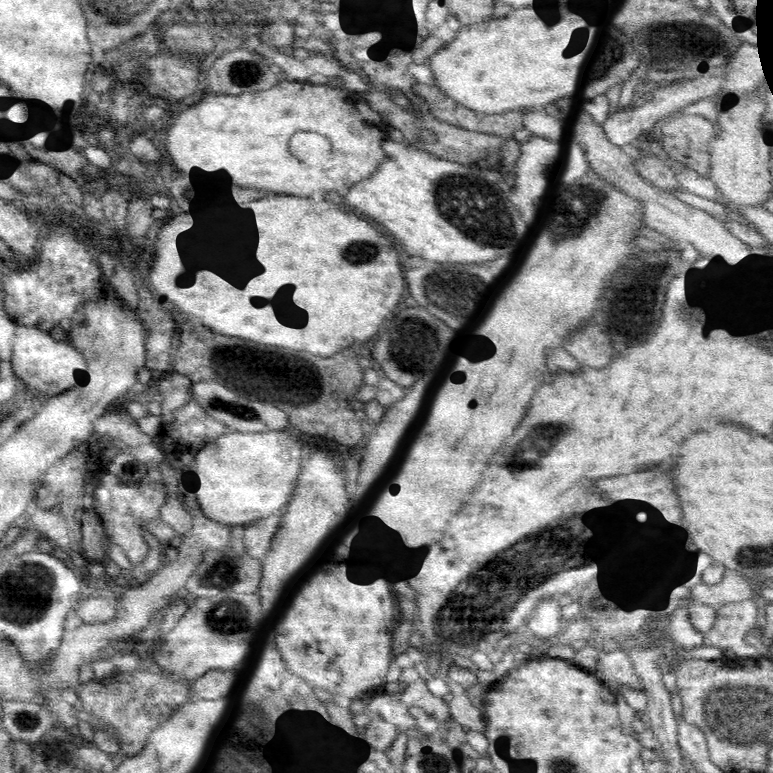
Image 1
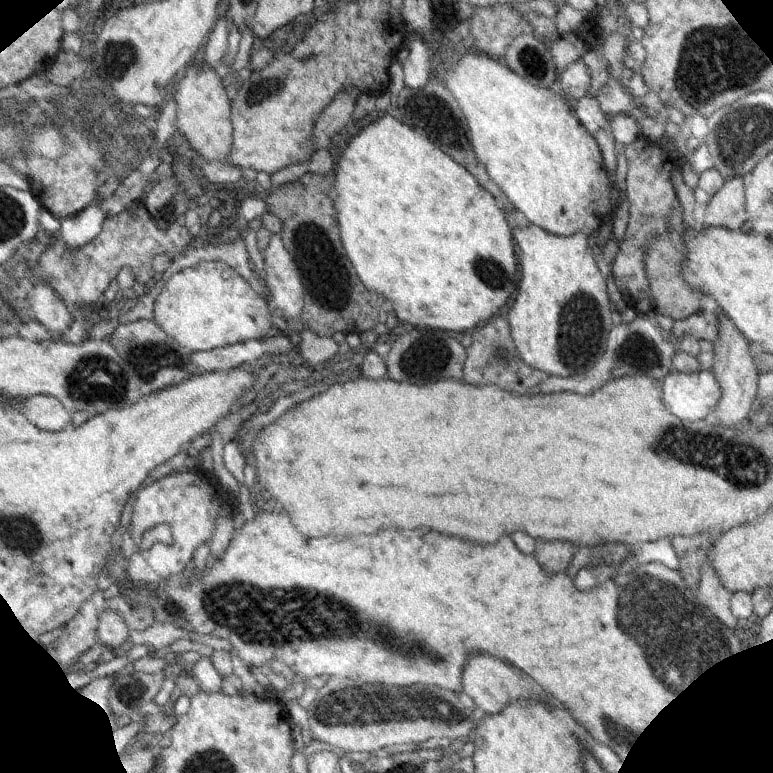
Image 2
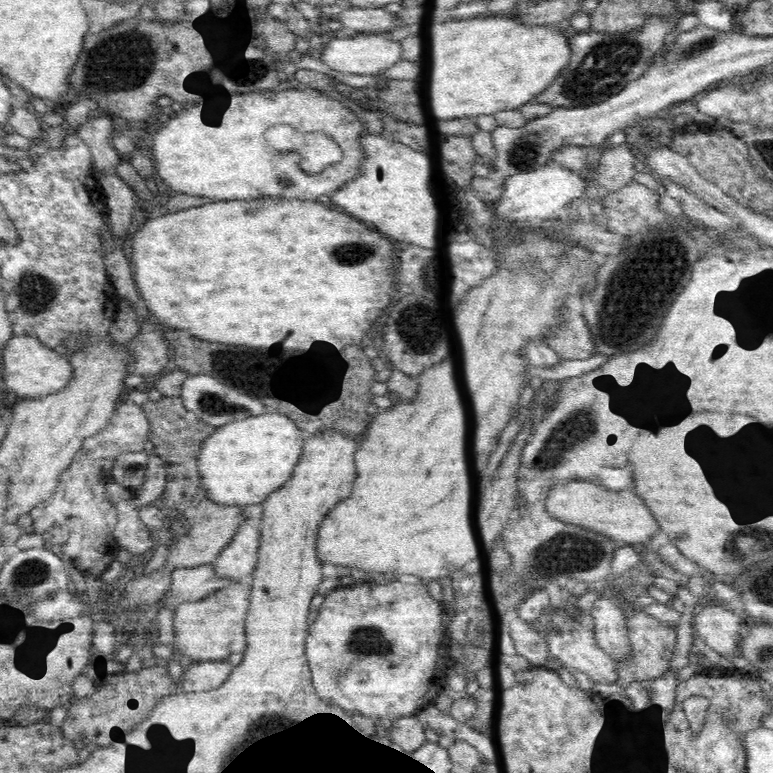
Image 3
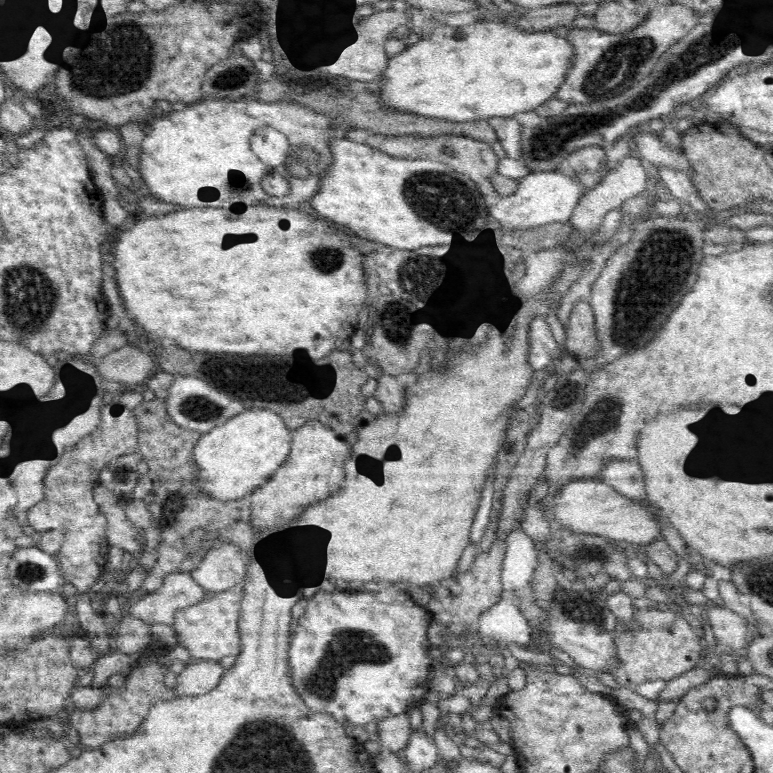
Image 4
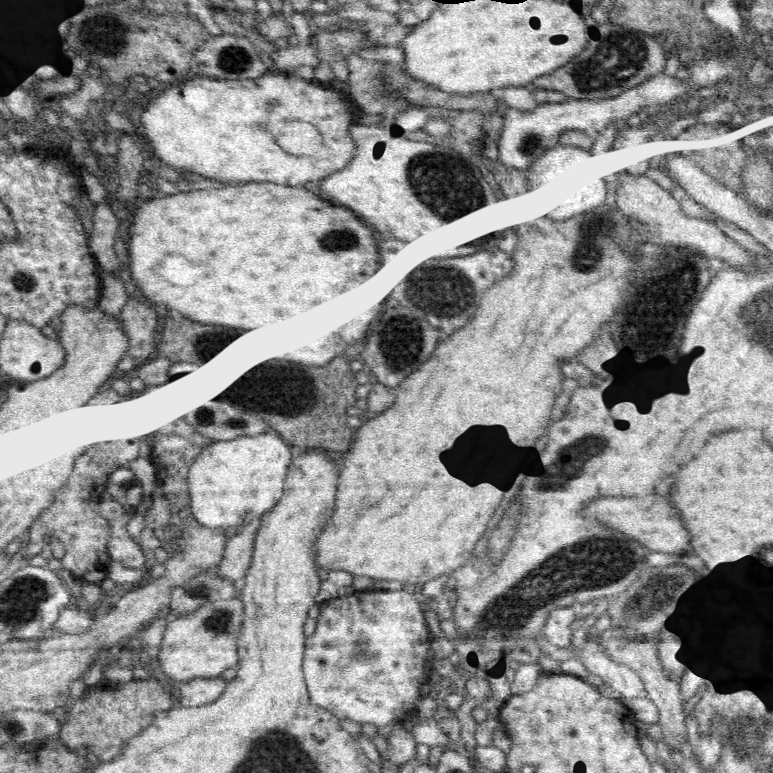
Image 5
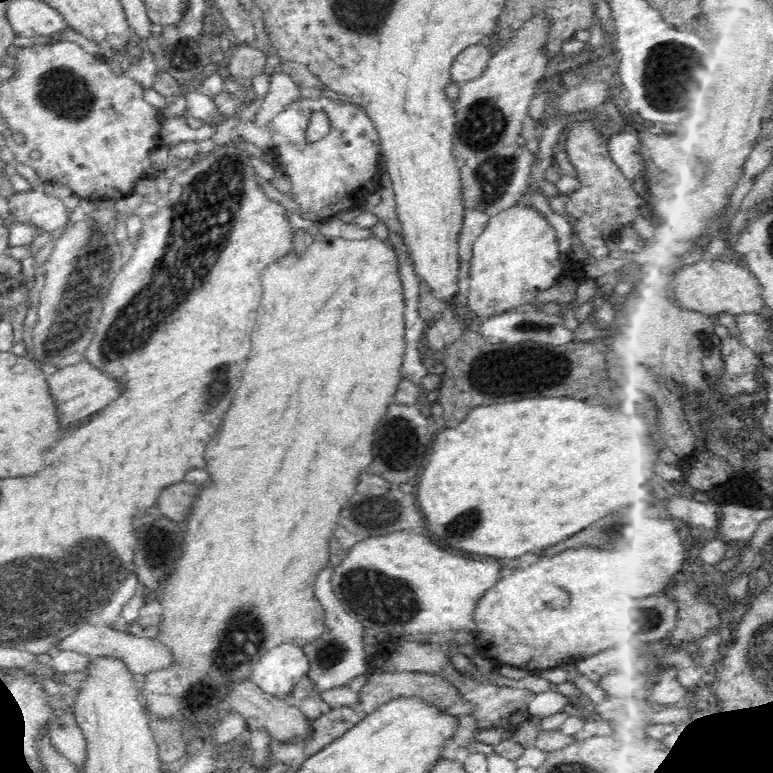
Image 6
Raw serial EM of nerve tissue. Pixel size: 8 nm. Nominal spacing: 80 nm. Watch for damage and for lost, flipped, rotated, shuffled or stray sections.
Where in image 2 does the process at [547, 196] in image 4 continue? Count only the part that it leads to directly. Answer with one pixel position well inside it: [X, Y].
[689, 398]

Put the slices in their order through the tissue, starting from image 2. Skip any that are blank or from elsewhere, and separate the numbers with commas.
2, 6, 1, 5, 3, 4

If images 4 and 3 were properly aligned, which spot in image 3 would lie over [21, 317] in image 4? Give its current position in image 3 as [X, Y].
[29, 316]

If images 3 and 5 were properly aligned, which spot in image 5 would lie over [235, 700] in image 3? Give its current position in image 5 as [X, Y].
[233, 718]

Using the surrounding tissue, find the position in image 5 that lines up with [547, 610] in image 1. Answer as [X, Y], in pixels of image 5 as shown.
[566, 627]

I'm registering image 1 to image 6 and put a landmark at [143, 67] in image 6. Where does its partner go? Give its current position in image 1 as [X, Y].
[482, 772]

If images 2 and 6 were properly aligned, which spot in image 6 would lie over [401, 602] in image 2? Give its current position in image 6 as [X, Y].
[176, 339]

